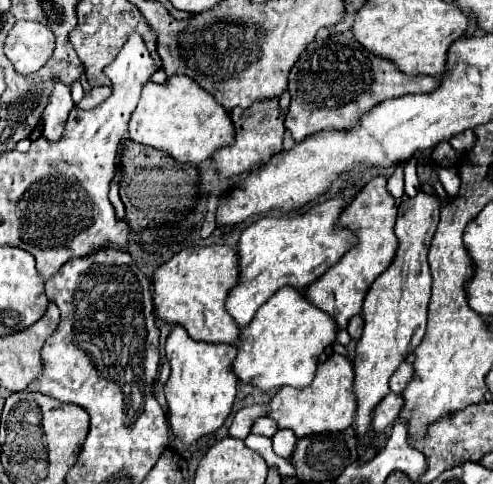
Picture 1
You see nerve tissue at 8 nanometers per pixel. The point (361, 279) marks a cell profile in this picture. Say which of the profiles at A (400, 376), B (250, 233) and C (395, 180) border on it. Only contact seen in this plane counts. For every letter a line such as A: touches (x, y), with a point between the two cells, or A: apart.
A: apart
B: touches (347, 230)
C: touches (389, 191)

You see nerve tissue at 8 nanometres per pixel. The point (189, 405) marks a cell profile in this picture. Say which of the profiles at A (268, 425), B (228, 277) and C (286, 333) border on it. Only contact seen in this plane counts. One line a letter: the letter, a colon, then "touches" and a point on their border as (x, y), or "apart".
A: apart
B: touches (202, 341)
C: touches (232, 362)

